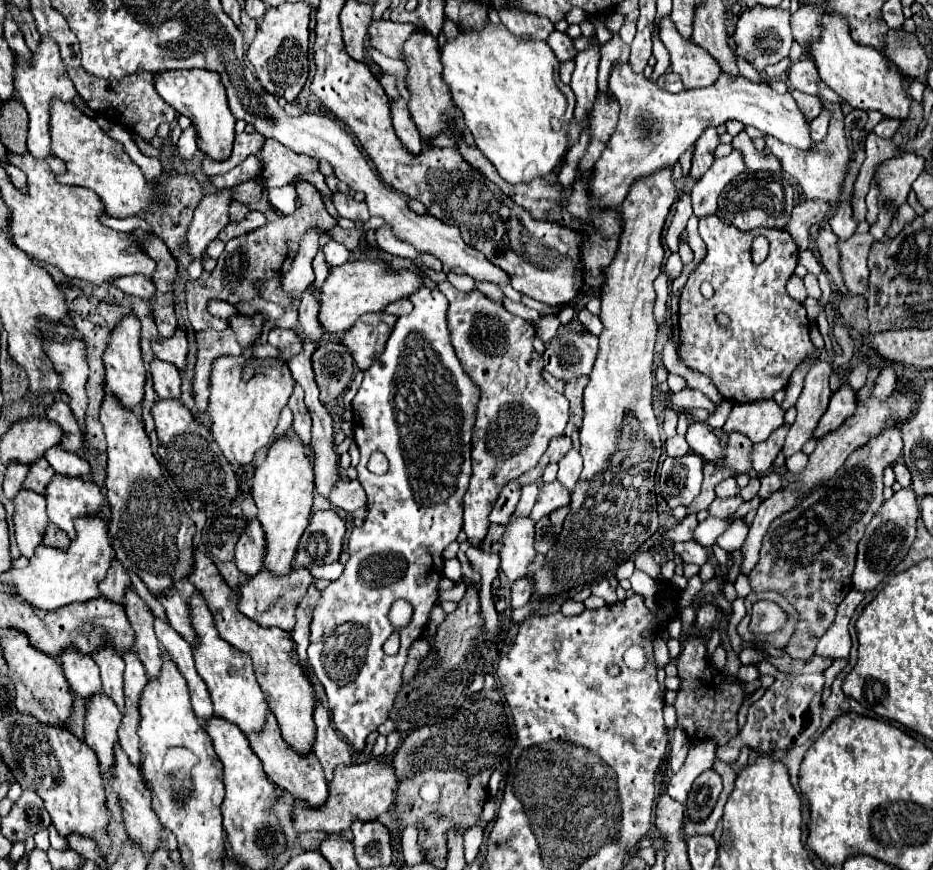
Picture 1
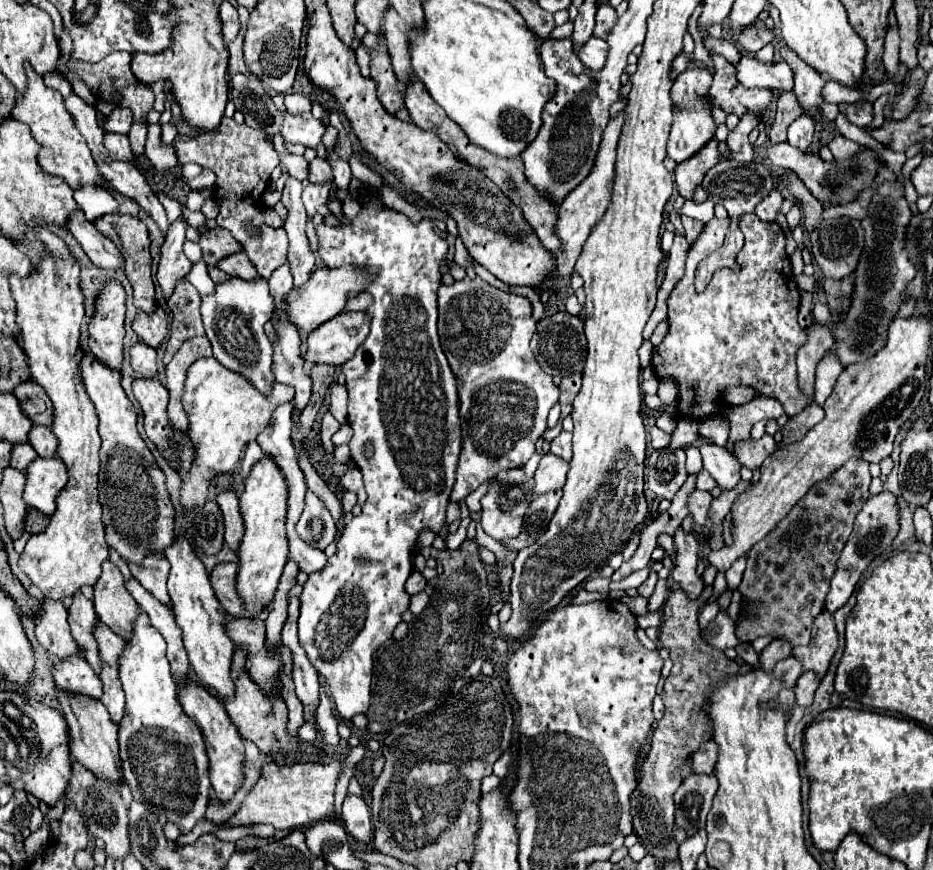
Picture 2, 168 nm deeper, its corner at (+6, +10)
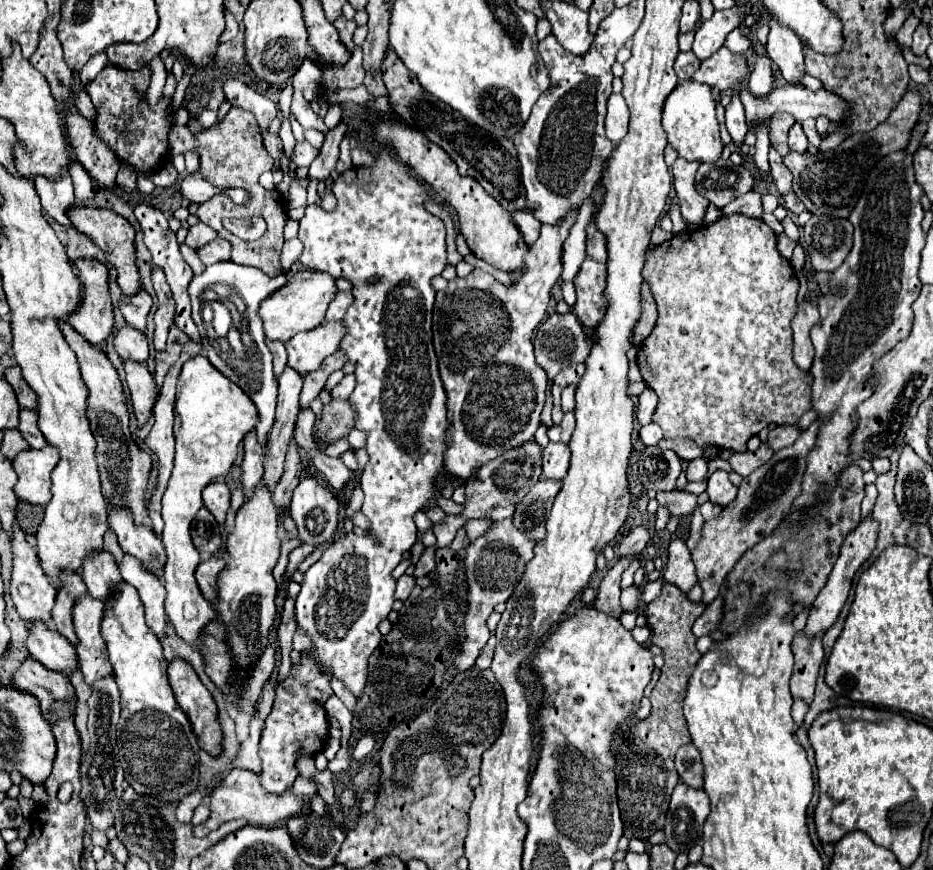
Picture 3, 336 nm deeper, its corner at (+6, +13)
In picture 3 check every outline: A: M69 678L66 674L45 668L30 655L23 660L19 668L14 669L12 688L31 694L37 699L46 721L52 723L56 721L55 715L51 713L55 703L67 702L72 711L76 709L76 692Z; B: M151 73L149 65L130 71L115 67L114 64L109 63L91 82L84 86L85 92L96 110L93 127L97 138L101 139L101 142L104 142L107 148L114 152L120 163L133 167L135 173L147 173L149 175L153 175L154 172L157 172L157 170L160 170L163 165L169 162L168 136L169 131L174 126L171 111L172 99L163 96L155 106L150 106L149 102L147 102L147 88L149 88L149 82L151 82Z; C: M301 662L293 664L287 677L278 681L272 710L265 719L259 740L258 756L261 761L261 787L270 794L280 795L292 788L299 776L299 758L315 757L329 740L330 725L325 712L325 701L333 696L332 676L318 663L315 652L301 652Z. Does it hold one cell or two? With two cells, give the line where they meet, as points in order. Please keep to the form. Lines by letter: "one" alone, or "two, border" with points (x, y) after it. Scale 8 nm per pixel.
A: one
B: one
C: one

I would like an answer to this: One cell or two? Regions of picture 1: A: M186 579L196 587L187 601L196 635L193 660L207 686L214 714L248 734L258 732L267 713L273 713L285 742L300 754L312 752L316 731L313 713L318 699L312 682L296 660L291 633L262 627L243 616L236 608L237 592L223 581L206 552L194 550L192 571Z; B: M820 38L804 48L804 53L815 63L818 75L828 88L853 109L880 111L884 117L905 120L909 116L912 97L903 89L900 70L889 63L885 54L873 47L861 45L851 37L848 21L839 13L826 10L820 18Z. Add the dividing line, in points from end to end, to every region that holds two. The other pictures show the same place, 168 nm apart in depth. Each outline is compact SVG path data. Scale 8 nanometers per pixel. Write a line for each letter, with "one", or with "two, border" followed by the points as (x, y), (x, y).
A: two, border (196, 590), (201, 593), (212, 615), (216, 631), (249, 657), (255, 682), (270, 711)
B: one

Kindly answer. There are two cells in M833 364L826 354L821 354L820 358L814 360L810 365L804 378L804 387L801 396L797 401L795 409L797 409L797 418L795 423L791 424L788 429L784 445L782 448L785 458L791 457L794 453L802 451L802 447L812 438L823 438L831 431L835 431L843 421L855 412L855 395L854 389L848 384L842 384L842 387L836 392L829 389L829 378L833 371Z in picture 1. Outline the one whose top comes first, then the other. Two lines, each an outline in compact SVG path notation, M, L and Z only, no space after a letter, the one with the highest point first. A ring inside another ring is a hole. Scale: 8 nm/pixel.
M826 354L814 360L804 378L804 387L797 401L797 418L788 429L782 448L785 458L802 451L802 447L813 438L815 426L825 413L832 396L829 389L829 378L833 371L833 364Z
M842 384L842 387L833 393L830 398L830 403L821 416L821 420L815 426L813 438L823 438L831 431L835 431L843 421L855 412L855 395L854 389L848 384Z

